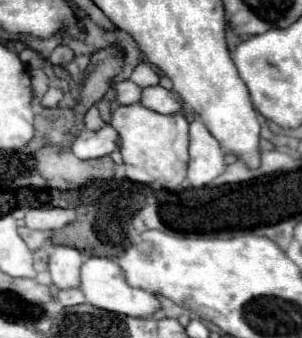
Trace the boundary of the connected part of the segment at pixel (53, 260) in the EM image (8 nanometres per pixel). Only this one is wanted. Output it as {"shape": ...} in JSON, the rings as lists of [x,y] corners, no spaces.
{"shape":[[[53,247],[53,253],[49,257],[49,273],[57,289],[75,289],[81,283],[81,265],[83,255],[81,251],[73,247]]]}

